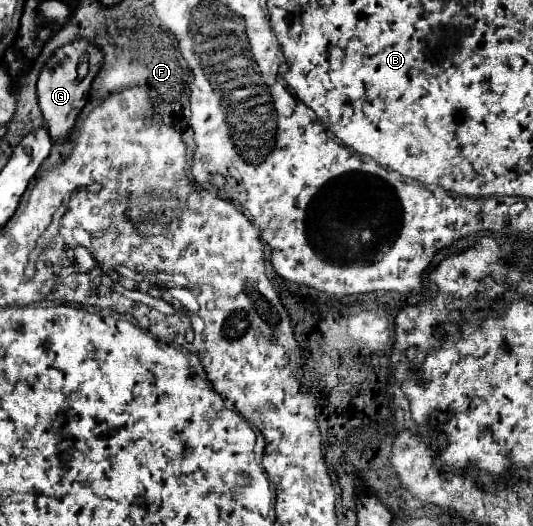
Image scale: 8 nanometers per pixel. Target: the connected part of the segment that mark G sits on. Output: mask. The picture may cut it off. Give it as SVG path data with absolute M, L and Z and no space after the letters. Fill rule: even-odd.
M75 41L75 43L69 43L65 47L57 49L55 55L45 63L45 67L39 75L39 81L37 81L37 97L39 97L39 107L41 107L41 113L45 119L45 127L51 135L53 143L65 141L69 137L69 133L73 131L75 119L87 103L89 87L101 67L101 61L103 61L103 53L97 47L93 47L87 41ZM85 53L89 55L89 73L83 81L77 81L77 67L79 67L79 61Z

